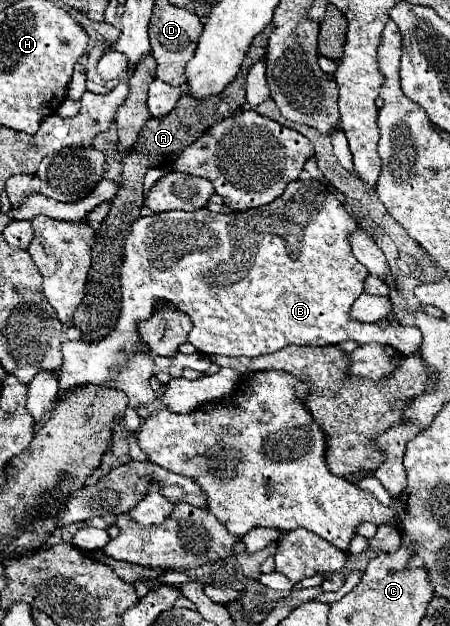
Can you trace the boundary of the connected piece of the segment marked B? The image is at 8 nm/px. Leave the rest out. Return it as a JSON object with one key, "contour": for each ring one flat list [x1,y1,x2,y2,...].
{"contour":[[296,180,296,182,290,182,288,186,286,186,286,190,284,190,284,194,280,196,280,198,276,198,272,204,268,204,268,206,262,206,262,208,252,208,252,210,244,210,244,212,228,212,228,214,216,214,216,212,210,212,208,208,200,208,200,210,194,210,193,212,185,212,185,211,165,211,160,213,153,213,150,216,142,216,140,220,136,220,134,224,132,224,132,230,130,230,130,234,126,236,126,244,124,244,124,264,122,264,122,270,120,270,120,284,122,284,122,310,120,310,120,316,118,316,118,324,116,324,116,330,110,334,110,336,106,336,106,338,102,338,98,344,86,344,84,340,64,340,64,344,62,344,62,354,64,354,64,364,62,364,62,368,60,368,60,392,58,392,58,396,62,394,62,392,66,392,66,390,70,390,70,388,74,388,74,386,78,386,78,384,100,384,100,386,104,386,104,384,108,384,108,386,112,386,112,388,118,388,118,390,122,390,122,392,126,392,126,396,128,396,128,406,126,406,126,414,124,414,124,418,126,418,126,430,130,432,130,434,136,434,138,432,138,428,140,428,140,424,142,424,142,418,138,416,138,406,148,406,152,400,156,400,156,394,154,394,154,390,150,390,150,378,154,376,154,361,151,357,151,351,149,347,141,340,140,336,138,336,138,322,140,320,146,320,150,314,152,314,152,310,154,310,154,298,162,298,162,300,166,300,166,302,170,302,174,308,178,308,178,310,182,310,182,312,186,312,190,318,192,318,192,322,194,322,194,328,192,328,192,332,190,332,190,342,202,352,202,354,222,354,222,356,260,356,260,354,268,354,268,352,276,352,276,350,280,350,280,348,284,348,284,346,290,346,290,344,298,344,298,346,328,346,328,344,340,344,340,342,344,342,344,340,354,340,354,342,358,342,358,344,368,344,368,342,380,342,380,344,392,344,396,350,400,350,404,356,412,356,412,354,416,354,416,352,420,352,420,346,422,346,422,336,420,336,420,330,416,328,416,326,398,326,398,328,394,328,394,326,382,326,382,322,374,322,374,324,358,324,358,322,352,322,350,320,350,316,348,316,348,310,350,310,350,306,354,304,354,300,362,294,362,286,364,286,364,280,366,280,366,276,368,276,368,272,366,272,366,268,364,268,364,264,360,264,358,260,356,260,356,256,352,254,352,246,350,246,350,234,354,232,354,230,358,230,360,228,360,222,358,222,358,218,354,218,346,208,344,208,344,204,338,200,338,196,332,192,332,188,328,186,328,184,322,184,322,182,316,182,316,180]]}

